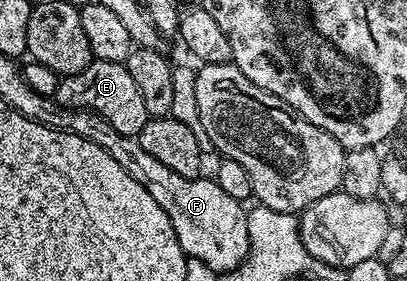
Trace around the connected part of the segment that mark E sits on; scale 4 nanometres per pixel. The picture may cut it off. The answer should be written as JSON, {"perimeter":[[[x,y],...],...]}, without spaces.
{"perimeter":[[[94,59],[88,67],[84,67],[84,71],[61,78],[56,100],[65,109],[89,109],[92,113],[99,113],[104,120],[112,123],[112,127],[116,127],[116,131],[120,131],[120,135],[129,137],[137,137],[148,120],[144,99],[140,99],[136,82],[120,61]]]}

